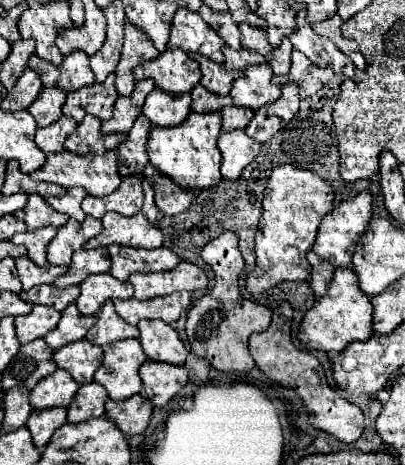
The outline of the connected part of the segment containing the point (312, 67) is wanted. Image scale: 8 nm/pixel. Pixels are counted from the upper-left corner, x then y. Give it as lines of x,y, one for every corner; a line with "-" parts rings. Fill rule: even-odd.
294,50
292,52
292,68
290,68
288,76
284,76
284,78
274,76
272,82
276,86
294,82
294,84
300,86
300,98
310,98
324,84
328,84
332,80
332,76
334,76
334,72
330,68
318,68
316,64
308,62
308,58
304,58
304,54

